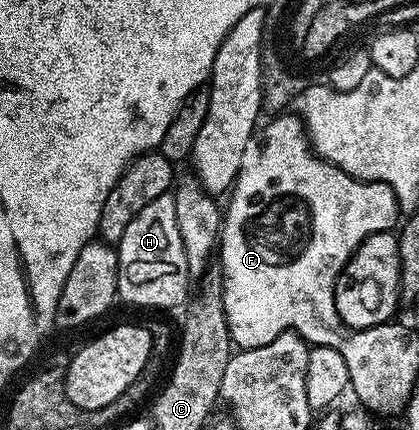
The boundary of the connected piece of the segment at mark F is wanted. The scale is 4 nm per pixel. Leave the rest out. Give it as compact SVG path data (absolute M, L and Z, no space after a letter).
M276 115L268 119L268 122L266 121L252 134L250 143L246 143L246 151L242 155L242 167L227 194L228 205L226 201L222 209L218 242L218 257L220 255L218 268L224 274L224 318L228 320L228 336L232 338L233 346L240 349L253 349L254 347L262 347L278 335L291 331L299 333L309 346L328 345L332 349L343 350L345 348L346 326L336 310L336 280L339 279L345 263L356 254L356 248L366 238L375 233L389 232L397 224L396 217L401 216L400 203L388 185L358 181L348 173L341 171L337 165L331 165L330 162L316 156L312 152L312 142L308 140L308 134L301 118L295 115Z

